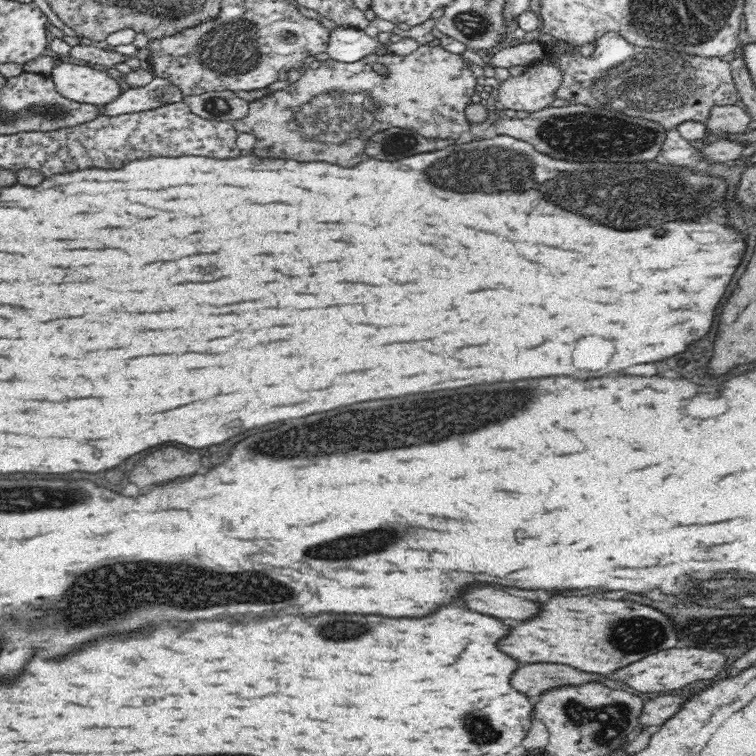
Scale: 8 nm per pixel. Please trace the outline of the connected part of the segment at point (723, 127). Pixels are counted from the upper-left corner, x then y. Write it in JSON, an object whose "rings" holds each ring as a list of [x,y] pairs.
{"rings":[[[739,104],[712,106],[708,118],[705,120],[705,127],[712,134],[737,133],[746,131],[746,125],[751,118],[746,110]]]}

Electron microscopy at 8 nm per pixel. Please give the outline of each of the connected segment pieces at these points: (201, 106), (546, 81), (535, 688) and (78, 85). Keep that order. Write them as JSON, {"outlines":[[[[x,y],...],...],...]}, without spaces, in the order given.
{"outlines":[[[[222,90],[183,96],[181,100],[200,118],[216,122],[234,122],[249,112],[249,102],[234,96],[234,91]]],[[[533,61],[519,76],[510,76],[500,83],[498,107],[534,113],[551,106],[563,84],[562,69]]],[[[522,664],[510,676],[510,686],[524,694],[536,696],[546,689],[565,684],[588,683],[590,681],[608,682],[611,676],[587,673],[577,668],[566,668],[560,664]]],[[[58,63],[50,75],[56,91],[62,97],[78,104],[104,107],[124,92],[124,87],[118,79],[108,75],[106,70],[96,70],[90,65]]]]}

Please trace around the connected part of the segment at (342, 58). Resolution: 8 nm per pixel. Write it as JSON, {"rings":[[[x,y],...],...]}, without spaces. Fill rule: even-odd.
{"rings":[[[338,27],[330,32],[327,52],[330,58],[342,63],[360,60],[376,50],[376,37],[372,38],[356,28]]]}

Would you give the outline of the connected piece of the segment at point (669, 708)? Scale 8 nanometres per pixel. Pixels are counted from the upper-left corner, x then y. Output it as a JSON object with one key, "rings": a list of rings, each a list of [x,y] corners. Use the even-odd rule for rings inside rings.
{"rings":[[[660,694],[657,698],[645,703],[640,714],[640,724],[654,726],[654,724],[662,725],[668,722],[685,706],[687,700],[688,697],[684,695]]]}

